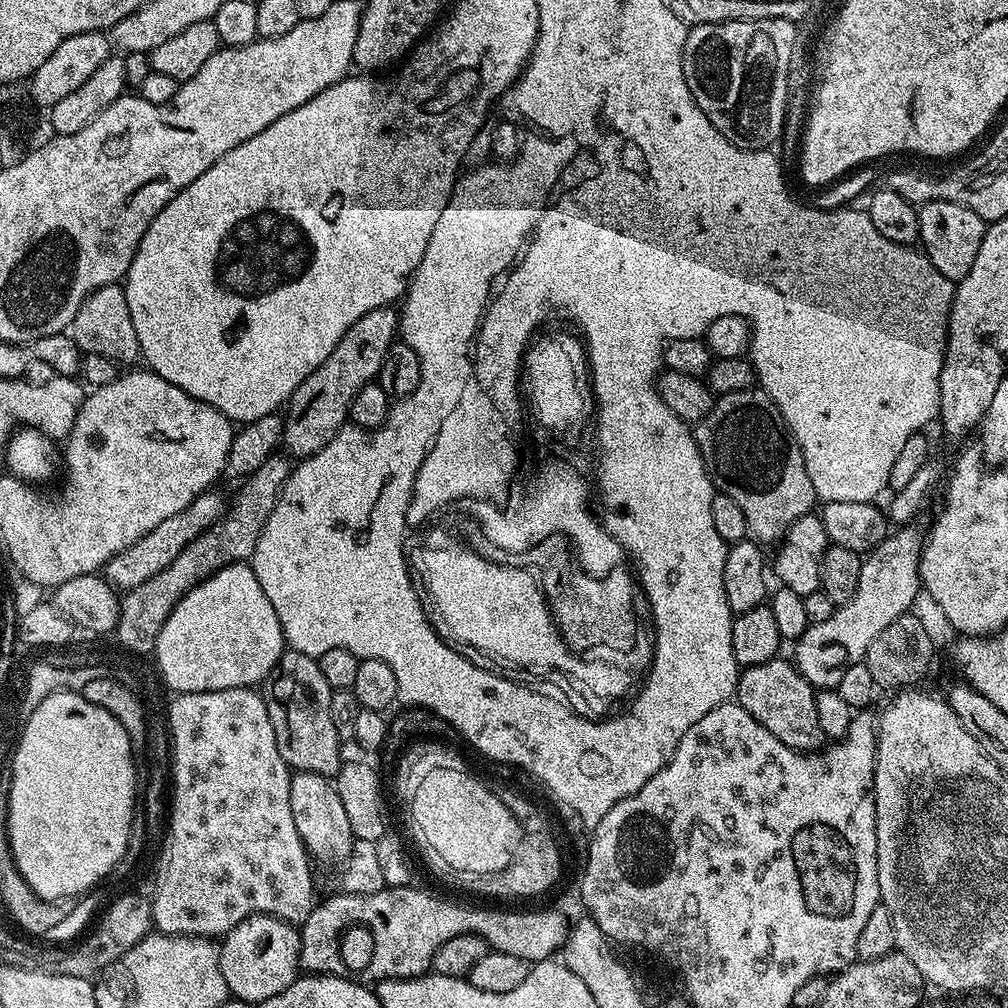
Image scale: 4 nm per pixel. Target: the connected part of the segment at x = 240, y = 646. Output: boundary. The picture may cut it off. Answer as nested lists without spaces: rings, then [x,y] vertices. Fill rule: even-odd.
[[[251,563],[231,564],[215,572],[209,580],[194,586],[174,606],[166,626],[156,639],[154,664],[165,689],[173,688],[173,693],[213,692],[227,688],[252,688],[260,686],[271,677],[276,663],[286,651],[286,641],[282,622],[266,598],[266,590],[258,586]]]

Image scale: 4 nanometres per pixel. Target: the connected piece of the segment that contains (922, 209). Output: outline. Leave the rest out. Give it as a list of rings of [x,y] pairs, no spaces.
[[[927,200],[919,205],[920,238],[922,251],[928,261],[942,274],[945,280],[958,282],[970,274],[970,266],[974,266],[974,258],[978,254],[978,246],[982,246],[982,238],[986,222],[974,214],[966,206],[958,206],[958,202],[945,200]]]

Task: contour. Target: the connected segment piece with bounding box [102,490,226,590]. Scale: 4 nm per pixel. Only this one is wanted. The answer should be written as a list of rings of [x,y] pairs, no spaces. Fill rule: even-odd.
[[[209,490],[202,493],[198,498],[194,498],[194,502],[190,502],[190,506],[186,506],[186,510],[164,519],[159,526],[154,526],[154,530],[150,530],[150,534],[132,540],[121,552],[114,554],[114,558],[110,558],[110,562],[102,569],[104,579],[117,590],[127,590],[142,586],[142,582],[146,582],[150,578],[154,578],[154,574],[166,570],[166,566],[170,566],[170,562],[174,562],[174,558],[178,558],[178,554],[183,548],[190,546],[190,542],[194,542],[194,538],[198,538],[207,528],[217,524],[220,517],[224,515],[226,496],[224,500],[223,494],[216,491]]]

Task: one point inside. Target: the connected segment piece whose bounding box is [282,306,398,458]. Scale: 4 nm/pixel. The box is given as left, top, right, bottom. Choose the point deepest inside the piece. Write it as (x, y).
(319, 408)

